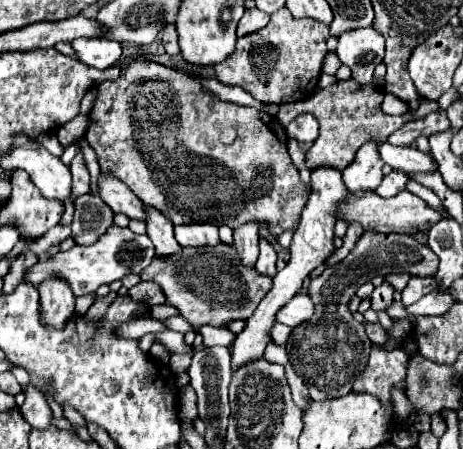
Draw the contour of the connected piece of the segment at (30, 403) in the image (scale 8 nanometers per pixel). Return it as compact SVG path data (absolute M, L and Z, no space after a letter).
M28 385L24 389L24 395L26 395L26 401L22 405L22 415L30 421L34 429L48 429L52 425L52 409L44 393Z

